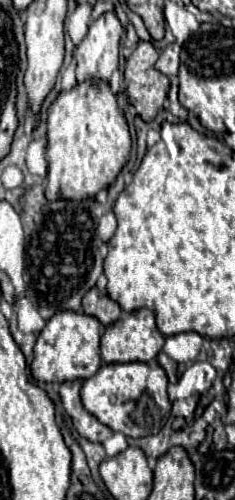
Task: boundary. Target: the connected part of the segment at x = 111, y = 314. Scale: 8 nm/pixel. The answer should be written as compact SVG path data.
M92 288L82 300L82 312L98 318L104 326L110 326L120 318L122 308L116 302L112 302L106 292L100 292L98 288Z

